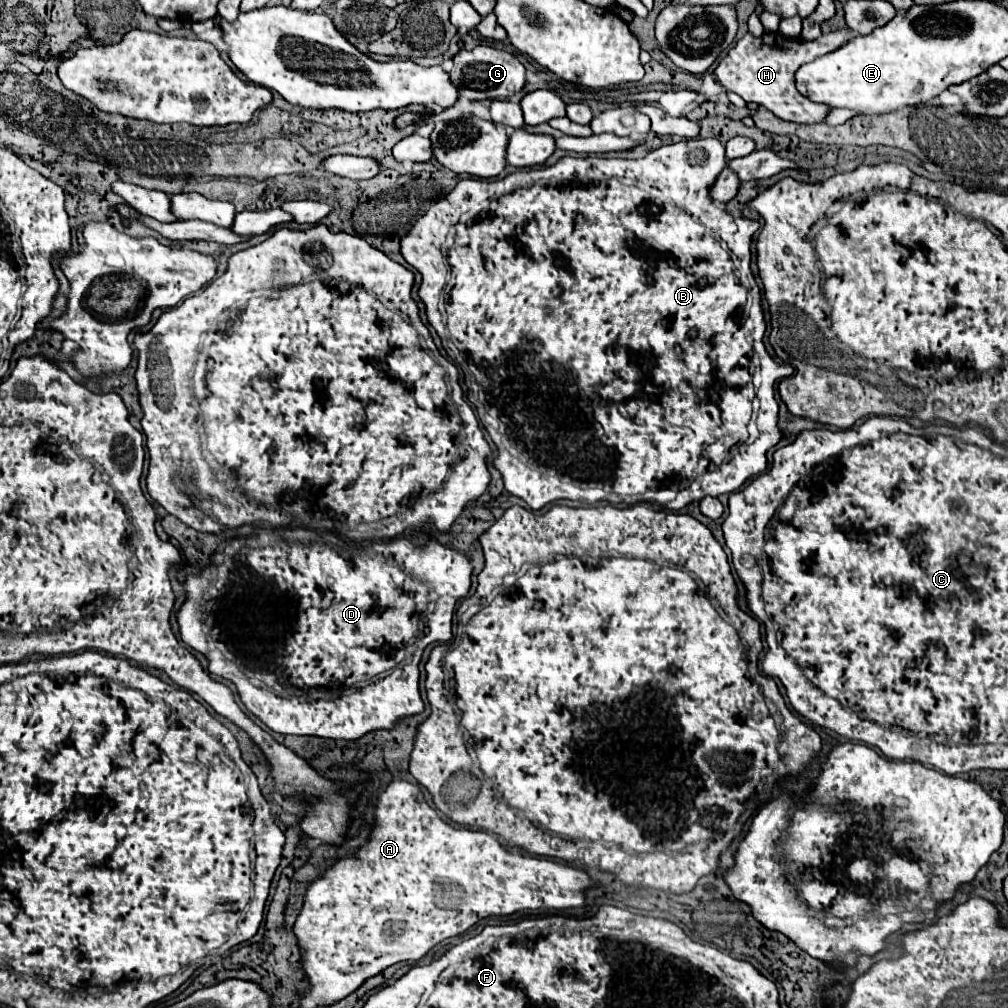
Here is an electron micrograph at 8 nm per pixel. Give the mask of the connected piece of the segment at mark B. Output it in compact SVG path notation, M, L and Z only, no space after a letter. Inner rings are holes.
M698 138L698 140L686 140L686 142L662 146L658 150L652 150L648 156L636 160L600 158L593 155L586 158L564 156L554 166L519 170L514 174L504 176L502 180L478 180L478 178L460 180L452 188L452 192L448 192L438 202L434 202L434 206L430 206L426 210L426 214L414 222L414 226L408 230L408 234L402 236L400 254L404 256L404 260L408 264L412 264L422 274L422 284L418 288L418 296L426 306L428 324L438 332L442 342L446 342L446 336L450 332L450 340L444 344L450 360L464 370L470 368L470 374L476 376L476 382L480 386L478 400L488 408L488 414L490 416L496 414L496 418L504 426L504 432L506 432L504 442L508 444L506 446L508 452L504 448L500 448L498 456L494 458L492 464L502 474L504 488L512 496L522 498L532 510L540 510L546 504L556 502L556 500L578 500L578 502L588 502L588 504L596 504L602 500L608 500L610 504L650 502L650 504L658 504L662 508L668 508L668 510L680 510L694 500L702 500L706 494L718 496L724 492L734 492L746 480L750 480L766 470L766 450L776 446L782 438L782 432L778 428L778 400L774 396L774 384L776 384L776 380L792 375L794 368L790 364L774 362L763 342L766 322L762 304L760 304L760 290L758 290L758 284L750 270L750 244L752 244L752 236L760 228L760 224L756 220L748 220L748 218L738 217L736 220L730 212L726 212L724 208L718 208L710 198L710 188L714 186L714 182L716 182L718 174L724 170L724 166L726 166L724 144L720 144L716 138L708 138L708 140ZM500 382L510 384L510 396L506 396L506 400L510 400L514 404L510 404L502 398L502 388L498 388ZM754 398L760 398L760 412L758 412L758 420L756 420L760 435L754 444L738 448L740 444L744 444L748 440L746 426L752 416L752 400ZM544 420L550 420L550 428L544 428ZM570 440L576 440L578 444L570 446ZM558 456L562 456L562 460L564 460L562 462L564 476L558 472L560 470ZM562 478L566 480L564 482L566 486L568 486L568 478L572 478L572 482L574 482L572 492L562 490L558 484L554 484L554 482L560 482ZM688 484L692 486L692 490L696 490L696 494L676 494L674 492L674 488L678 488L678 492L680 492Z

